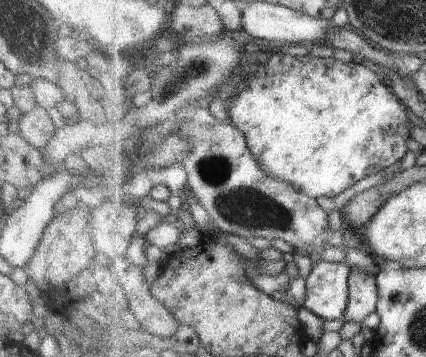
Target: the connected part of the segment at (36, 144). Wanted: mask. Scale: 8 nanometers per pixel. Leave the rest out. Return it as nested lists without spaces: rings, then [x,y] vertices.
[[[37,105],[22,113],[17,123],[17,136],[36,149],[40,149],[49,140],[54,130],[46,110]]]

